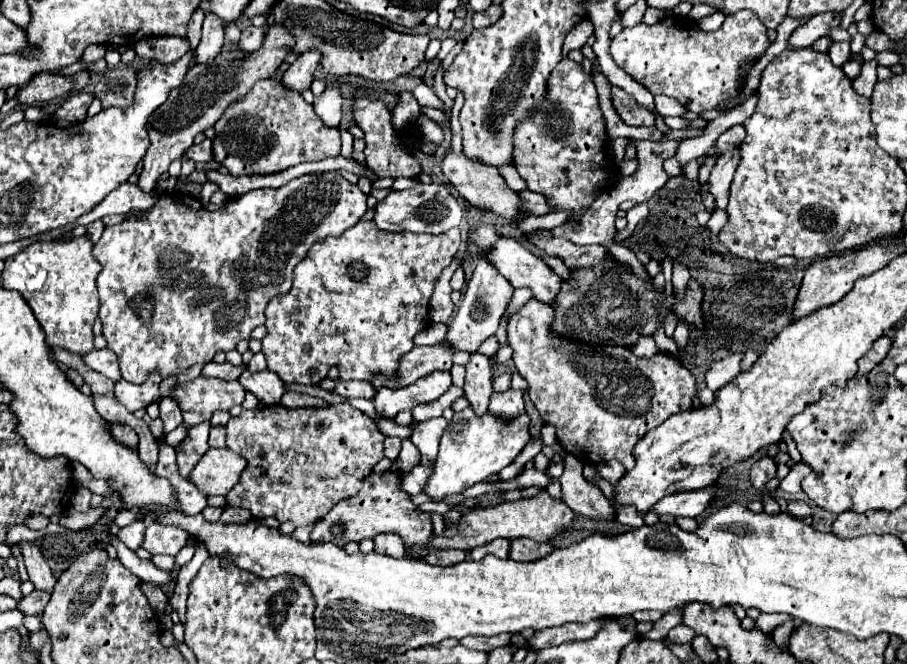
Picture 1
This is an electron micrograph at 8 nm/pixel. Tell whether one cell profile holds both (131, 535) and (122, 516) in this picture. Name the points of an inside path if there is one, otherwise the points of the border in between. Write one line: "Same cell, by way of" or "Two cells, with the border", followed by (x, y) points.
Two cells, with the border (121, 528), (130, 525), (131, 523), (137, 523), (137, 521), (142, 521), (144, 519)

